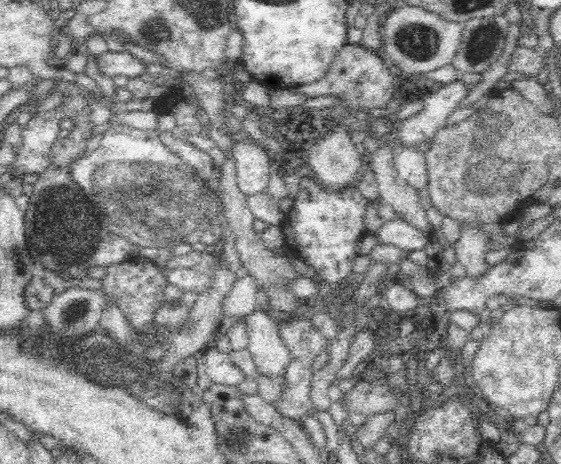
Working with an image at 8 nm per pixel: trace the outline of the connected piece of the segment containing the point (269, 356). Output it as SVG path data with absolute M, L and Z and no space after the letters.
M253 308L241 320L249 334L247 350L253 354L257 370L271 376L283 376L289 362L289 350L281 342L281 324L271 316L273 312Z

